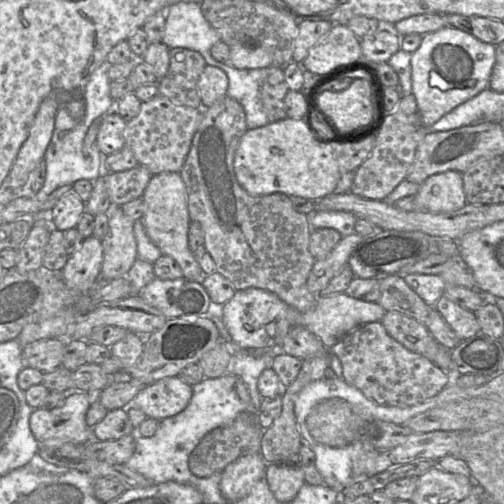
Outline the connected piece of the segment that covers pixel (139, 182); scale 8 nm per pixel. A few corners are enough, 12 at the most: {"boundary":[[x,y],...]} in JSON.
{"boundary":[[138,164],[104,173],[112,204],[142,197],[153,174]]}

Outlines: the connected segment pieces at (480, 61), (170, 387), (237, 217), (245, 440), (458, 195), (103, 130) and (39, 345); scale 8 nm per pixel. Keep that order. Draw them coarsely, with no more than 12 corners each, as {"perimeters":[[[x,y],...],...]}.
{"perimeters":[[[422,35],[411,79],[423,127],[489,88],[496,46]],[[178,376],[141,389],[132,406],[163,420],[182,412],[193,386]],[[226,95],[202,109],[180,176],[216,272],[300,312],[316,261],[308,216],[253,196],[247,131]],[[242,411],[207,433],[188,467],[206,478],[261,453],[258,414]],[[462,174],[428,177],[414,210],[450,213],[467,202]],[[116,111],[102,117],[96,146],[102,156],[122,149],[126,123]],[[42,339],[22,348],[25,366],[62,366],[66,343]]]}

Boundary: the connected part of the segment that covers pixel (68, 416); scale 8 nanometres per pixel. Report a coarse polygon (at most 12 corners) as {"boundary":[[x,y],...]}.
{"boundary":[[70,392],[62,407],[37,408],[40,445],[93,440],[86,413],[97,393]]}

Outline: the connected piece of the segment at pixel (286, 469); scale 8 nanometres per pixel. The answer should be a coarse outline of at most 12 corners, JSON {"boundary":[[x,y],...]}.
{"boundary":[[268,464],[266,480],[282,503],[294,500],[305,483],[293,464]]}

